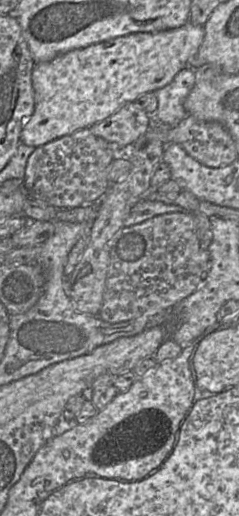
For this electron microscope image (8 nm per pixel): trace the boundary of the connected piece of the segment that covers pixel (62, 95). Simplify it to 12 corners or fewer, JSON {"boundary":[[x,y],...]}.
{"boundary":[[203,25],[135,32],[35,63],[36,148],[166,86]]}

